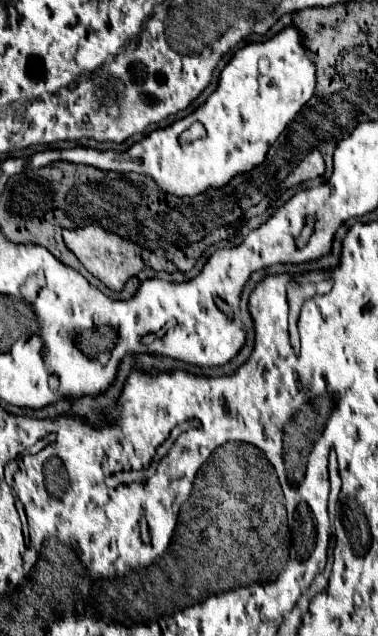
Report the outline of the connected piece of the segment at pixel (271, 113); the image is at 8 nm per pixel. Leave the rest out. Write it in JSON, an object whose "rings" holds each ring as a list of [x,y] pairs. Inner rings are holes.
{"rings":[[[286,27],[272,39],[264,43],[250,43],[244,49],[236,51],[230,63],[222,69],[218,89],[208,97],[204,105],[200,105],[192,115],[172,123],[170,127],[156,129],[148,137],[144,137],[128,149],[128,151],[98,151],[90,147],[74,147],[74,149],[52,149],[52,151],[36,152],[32,155],[31,166],[41,168],[52,161],[70,161],[70,163],[84,163],[98,169],[108,171],[122,171],[122,173],[144,173],[158,181],[158,185],[166,193],[174,195],[198,195],[208,187],[222,187],[234,175],[242,171],[250,171],[252,167],[260,165],[266,157],[268,147],[280,137],[284,127],[296,117],[296,113],[314,97],[316,91],[316,63],[310,57],[310,51],[304,45],[304,37],[300,29]],[[194,121],[204,123],[208,135],[188,145],[178,145],[178,135],[186,131]]]}

